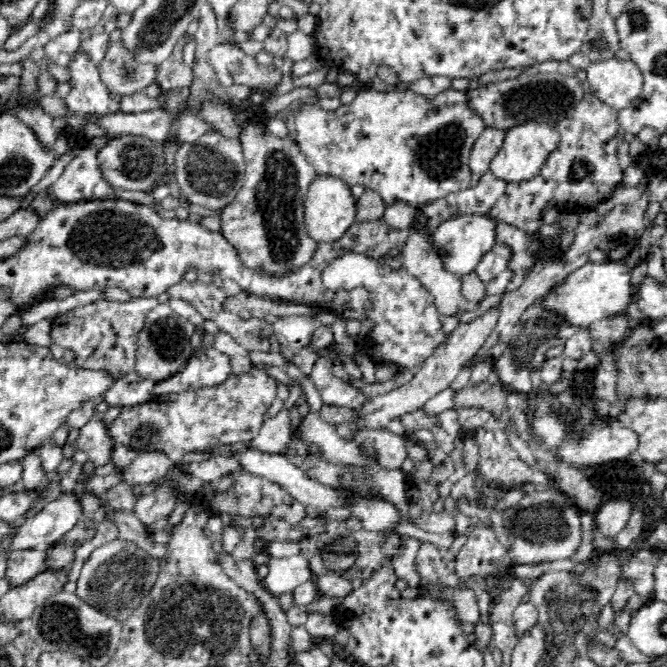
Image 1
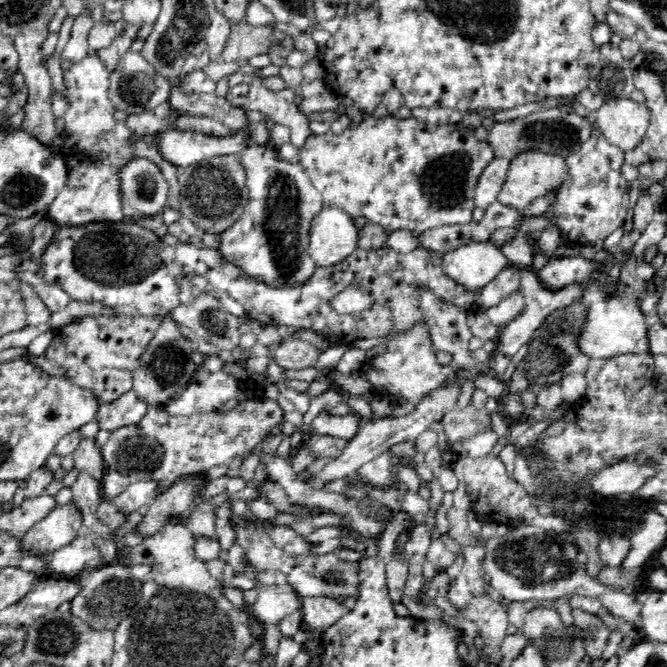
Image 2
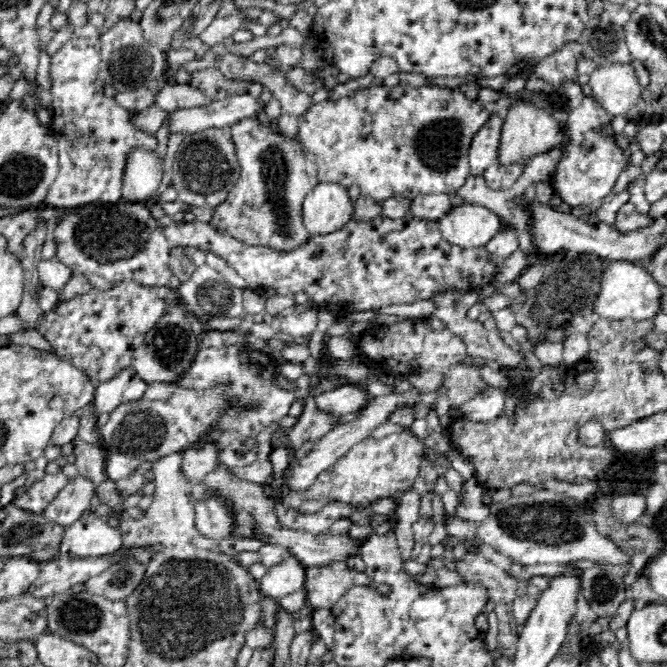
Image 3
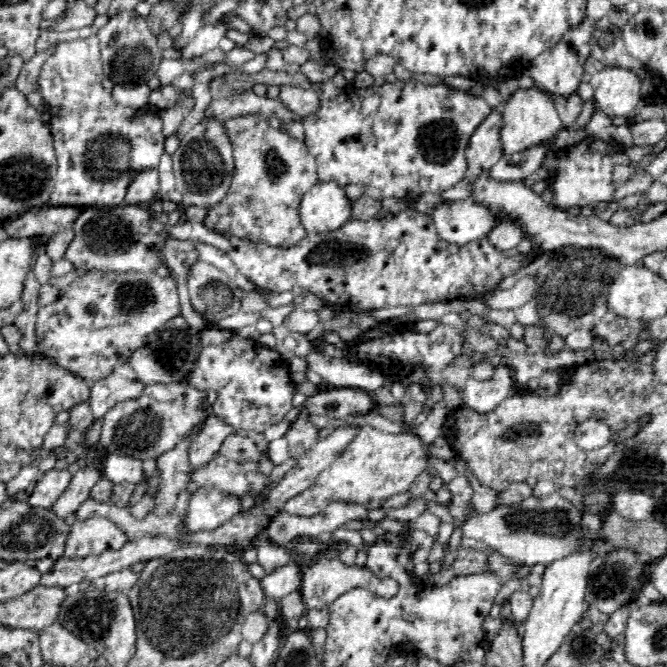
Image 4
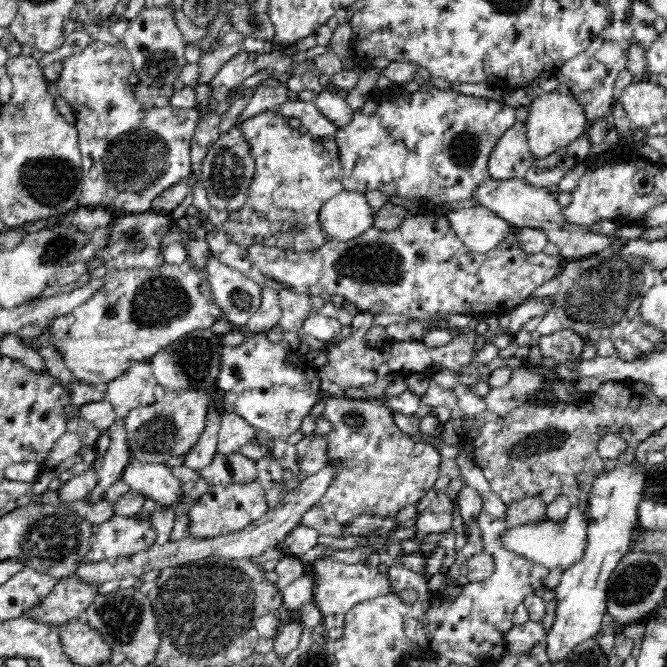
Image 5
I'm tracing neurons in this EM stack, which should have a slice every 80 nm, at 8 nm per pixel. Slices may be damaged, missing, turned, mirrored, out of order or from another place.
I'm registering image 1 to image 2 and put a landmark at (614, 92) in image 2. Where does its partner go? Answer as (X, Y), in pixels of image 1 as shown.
(605, 54)

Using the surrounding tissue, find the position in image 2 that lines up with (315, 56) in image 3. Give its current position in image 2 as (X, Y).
(324, 84)

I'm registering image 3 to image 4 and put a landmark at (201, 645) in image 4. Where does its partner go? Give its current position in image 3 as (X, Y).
(201, 645)

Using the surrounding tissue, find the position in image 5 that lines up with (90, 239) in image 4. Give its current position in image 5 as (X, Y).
(114, 243)

